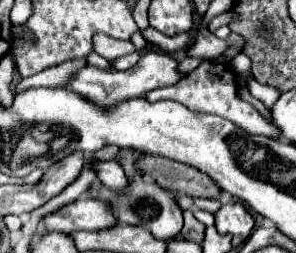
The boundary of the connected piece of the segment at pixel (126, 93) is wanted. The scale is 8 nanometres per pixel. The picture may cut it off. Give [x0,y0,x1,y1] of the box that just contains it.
[71,51,183,107]

